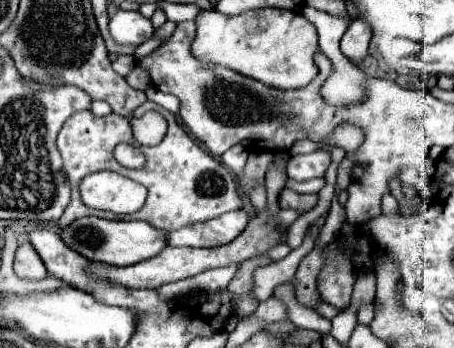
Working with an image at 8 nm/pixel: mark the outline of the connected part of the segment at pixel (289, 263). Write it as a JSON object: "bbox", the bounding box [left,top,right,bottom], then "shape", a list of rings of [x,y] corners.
{"bbox":[254,237,314,301],"shape":[[[304,237],[302,245],[298,249],[294,249],[290,255],[286,255],[282,261],[276,261],[276,263],[270,263],[266,267],[260,267],[254,275],[254,297],[258,301],[266,301],[274,289],[286,281],[290,281],[290,277],[294,277],[296,269],[298,269],[298,263],[302,261],[302,257],[306,253],[310,253],[310,249],[314,247],[314,239],[310,237]]]}

